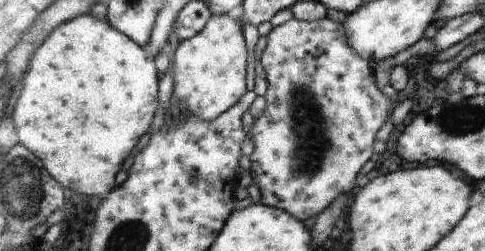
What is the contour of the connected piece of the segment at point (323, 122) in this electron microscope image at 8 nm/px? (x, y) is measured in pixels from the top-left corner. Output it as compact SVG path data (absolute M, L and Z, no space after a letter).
M293 17L280 26L274 27L266 37L267 44L260 60L268 81L268 88L264 95L266 106L263 109L263 115L255 119L252 129L248 133L255 142L255 147L250 155L252 183L261 192L259 203L286 211L289 215L295 216L300 222L303 222L305 219L309 219L309 217L317 217L331 203L335 203L340 196L343 196L343 193L349 193L353 189L353 183L355 183L361 167L373 155L375 135L377 135L379 127L385 123L385 119L387 119L387 115L391 111L391 105L397 105L399 95L392 97L383 95L377 89L373 73L371 73L371 67L369 67L369 61L363 59L362 56L352 50L352 47L346 42L347 36L344 27L333 19L327 18L308 22Z

